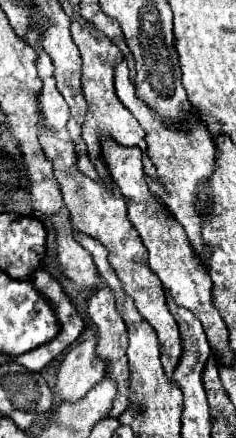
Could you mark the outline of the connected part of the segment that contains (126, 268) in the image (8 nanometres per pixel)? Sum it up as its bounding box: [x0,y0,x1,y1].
[36,47,182,379]

